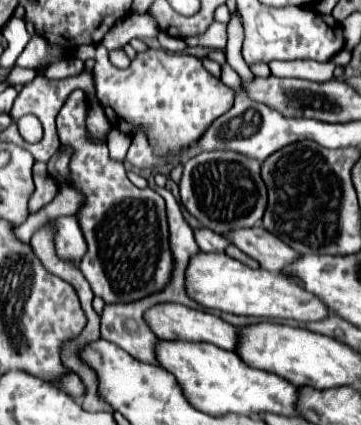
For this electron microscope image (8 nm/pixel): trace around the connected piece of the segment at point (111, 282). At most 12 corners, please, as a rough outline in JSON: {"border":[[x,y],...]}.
{"border":[[85,92],[57,116],[87,204],[81,272],[105,304],[163,292],[165,200],[87,144]]}

